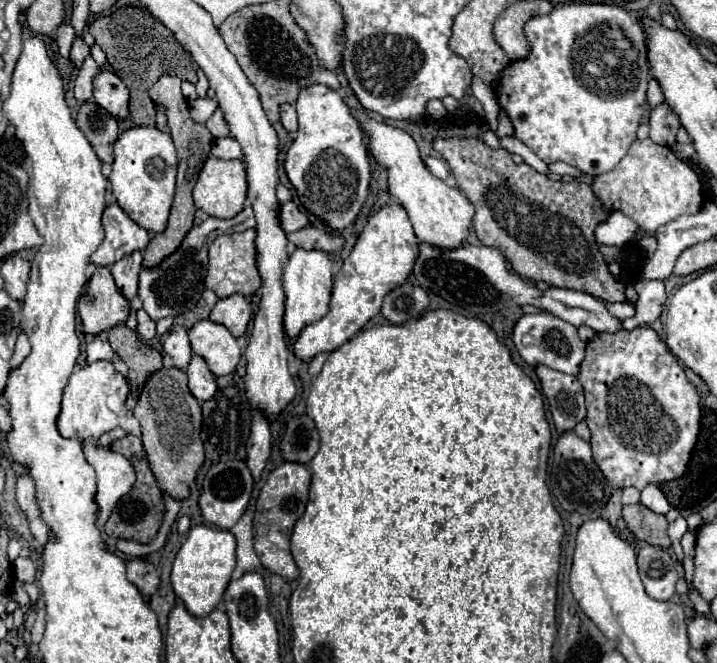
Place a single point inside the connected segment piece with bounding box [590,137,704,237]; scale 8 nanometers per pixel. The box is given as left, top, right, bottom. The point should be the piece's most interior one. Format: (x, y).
(650, 185)

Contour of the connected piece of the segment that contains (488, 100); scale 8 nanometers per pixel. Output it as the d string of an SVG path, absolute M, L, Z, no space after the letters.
M473 77L470 88L472 95L482 104L483 110L486 112L485 117L488 120L488 123L490 123L490 129L496 131L496 127L498 127L497 118L500 105L495 90L486 85L478 77Z

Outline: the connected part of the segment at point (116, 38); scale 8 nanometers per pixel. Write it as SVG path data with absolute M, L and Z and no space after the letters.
M126 5L110 15L96 17L88 25L88 31L92 31L96 43L106 53L114 73L124 81L130 91L130 117L134 125L156 125L156 109L148 95L150 83L156 83L166 73L178 75L184 81L198 81L190 53L184 51L184 47L174 39L174 35L142 7Z

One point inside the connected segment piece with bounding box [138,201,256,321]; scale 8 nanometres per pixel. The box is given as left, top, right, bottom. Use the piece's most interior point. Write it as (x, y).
(176, 285)

